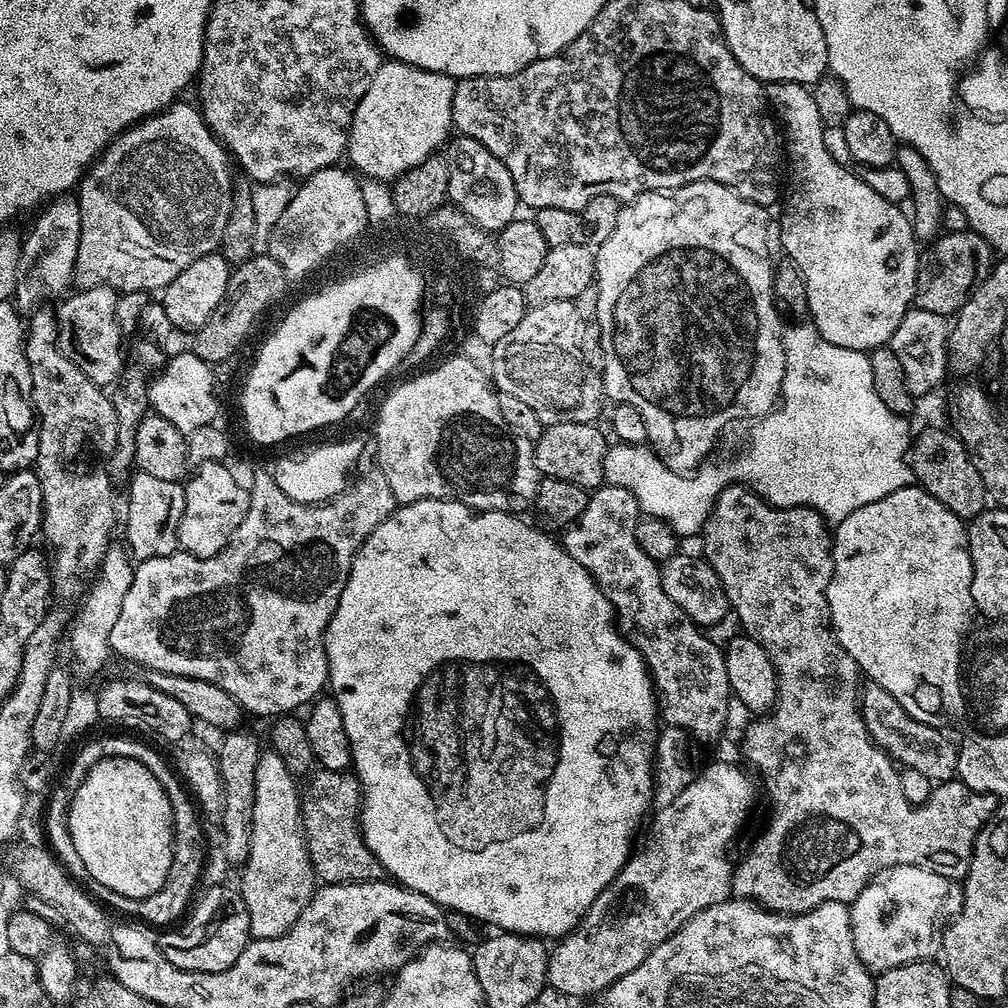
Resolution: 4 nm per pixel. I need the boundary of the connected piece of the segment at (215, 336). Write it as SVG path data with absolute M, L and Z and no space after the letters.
M253 254L243 264L231 269L226 294L218 302L218 310L210 314L207 322L191 337L190 350L198 358L212 365L223 360L232 360L235 352L244 344L244 339L252 332L256 319L290 287L288 276L278 266L273 256Z

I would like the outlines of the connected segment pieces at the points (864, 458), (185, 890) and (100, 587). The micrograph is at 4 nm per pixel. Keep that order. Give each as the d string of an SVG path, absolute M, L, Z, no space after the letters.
M796 322L793 328L785 327L782 335L782 403L753 423L756 425L752 428L752 437L732 468L737 476L733 477L741 485L758 490L760 499L775 508L813 508L824 521L835 526L854 514L858 506L878 502L878 498L886 498L886 494L894 494L894 490L905 487L907 480L904 479L910 476L906 463L909 421L891 412L886 402L878 398L878 390L874 390L874 378L870 374L869 353L846 350L846 346L826 342L811 322Z
M151 747L148 751L148 764L146 770L150 770L150 774L156 772L154 778L160 776L158 782L164 780L161 784L162 790L166 790L166 798L170 798L170 806L174 817L174 831L172 833L172 861L170 862L170 870L166 874L166 882L161 886L150 899L147 900L127 900L122 894L118 894L114 890L110 890L106 886L102 886L102 882L94 882L94 878L90 878L90 874L86 870L86 866L82 866L82 858L78 858L78 850L74 850L74 842L70 834L70 826L68 825L68 807L64 805L64 793L67 792L63 786L56 786L51 789L52 801L48 804L48 840L51 851L57 860L63 864L68 875L81 885L85 892L96 901L97 904L105 909L113 908L116 912L129 912L129 917L140 918L136 916L145 916L149 920L147 923L160 924L164 926L171 925L173 922L179 921L185 915L186 909L193 903L194 895L192 891L196 888L196 883L201 883L204 874L204 853L206 851L206 833L199 829L198 808L194 803L193 797L186 791L185 785L182 783L181 777L172 773L172 768L166 761L160 757L160 752L155 747Z
M113 542L108 545L104 561L100 564L94 579L91 581L92 589L89 590L84 606L76 618L76 625L71 625L72 656L76 659L75 675L94 676L107 662L108 656L113 655L110 646L110 630L114 630L121 623L126 612L128 597L130 596L130 582L134 571L134 560L123 543Z

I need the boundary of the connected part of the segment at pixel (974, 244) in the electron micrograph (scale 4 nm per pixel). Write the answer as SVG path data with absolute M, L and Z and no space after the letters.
M944 232L923 249L916 268L916 289L912 295L915 307L930 310L945 318L955 317L970 298L977 284L992 272L994 249L977 232Z

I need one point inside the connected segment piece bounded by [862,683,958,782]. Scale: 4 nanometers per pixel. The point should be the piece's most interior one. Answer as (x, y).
(911, 744)

